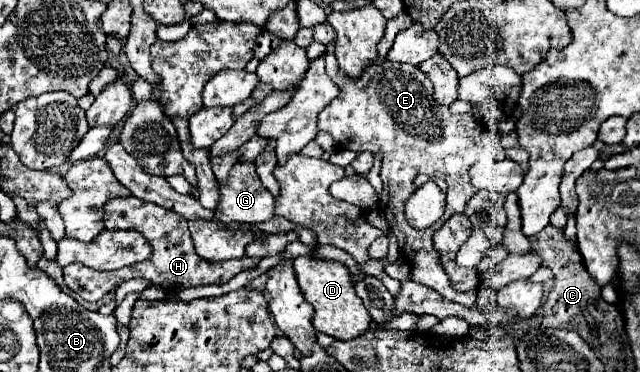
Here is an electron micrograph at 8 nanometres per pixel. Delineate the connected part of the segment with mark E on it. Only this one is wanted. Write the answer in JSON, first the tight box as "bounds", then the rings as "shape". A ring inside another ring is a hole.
{"bounds":[319,53,489,305],"shape":[[[333,53],[325,55],[329,77],[339,85],[341,93],[319,115],[319,129],[331,133],[337,149],[375,151],[381,153],[381,181],[383,193],[379,209],[389,221],[391,233],[397,237],[401,259],[411,267],[411,279],[441,293],[445,299],[475,305],[476,291],[459,291],[451,285],[449,275],[441,265],[441,257],[433,247],[433,233],[455,213],[463,213],[467,201],[477,193],[469,183],[467,169],[481,153],[481,137],[489,131],[473,115],[453,115],[433,97],[429,77],[415,65],[383,61],[369,65],[359,79],[349,79],[339,73]],[[419,173],[441,177],[447,181],[447,207],[443,217],[427,231],[417,231],[405,221],[405,199],[413,193],[413,179]]]}

